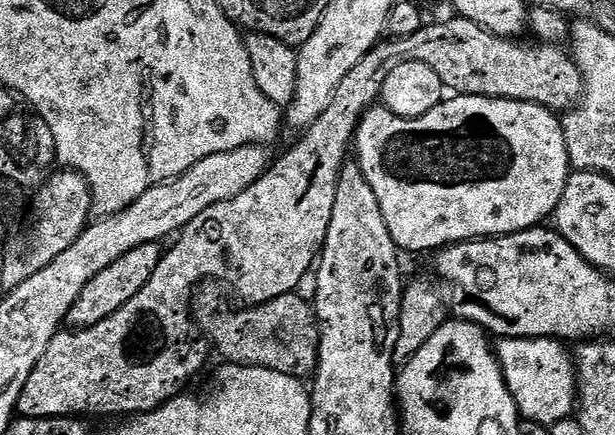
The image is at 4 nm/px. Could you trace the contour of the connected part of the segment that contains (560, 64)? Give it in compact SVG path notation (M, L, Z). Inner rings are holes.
M452 17L434 26L423 24L419 32L411 36L378 42L371 52L367 52L367 56L363 56L363 60L359 60L359 64L355 64L355 68L351 68L351 72L347 72L347 76L343 76L339 88L335 88L331 96L331 104L323 108L323 116L307 127L298 137L301 139L278 162L276 159L265 174L251 184L251 188L239 192L239 196L231 200L203 208L203 212L199 212L191 224L179 231L172 243L174 246L162 253L159 268L155 268L151 280L147 280L147 284L143 284L143 288L139 288L139 292L135 292L135 296L131 296L131 300L127 300L119 312L107 316L107 320L99 320L99 324L91 328L58 330L47 352L39 356L31 376L27 376L23 392L19 392L17 414L22 418L89 416L85 414L94 414L97 418L117 418L120 414L151 414L178 397L184 391L181 389L204 368L209 354L211 358L210 343L191 313L193 292L202 282L237 282L242 303L254 306L294 293L308 274L310 277L325 247L327 228L331 228L331 211L335 209L339 176L347 161L345 153L348 150L350 153L357 126L363 115L380 99L383 84L387 76L395 72L395 68L412 62L427 64L427 68L435 68L435 76L439 76L446 91L454 95L474 94L484 98L530 102L546 106L554 112L570 111L577 105L582 86L579 68L562 47L542 44L528 46L525 40L500 38L479 28L479 24L471 20Z

